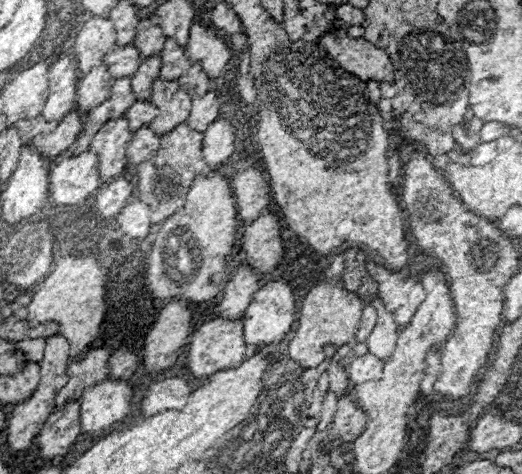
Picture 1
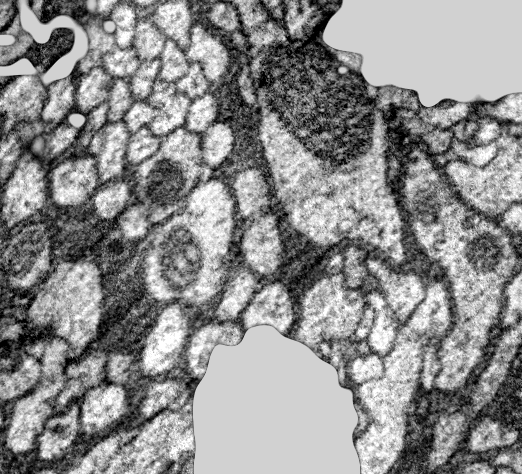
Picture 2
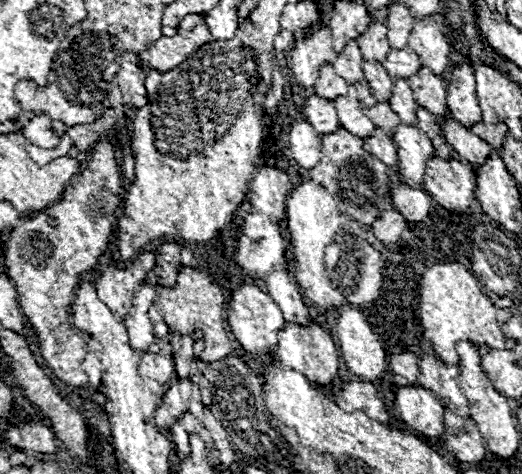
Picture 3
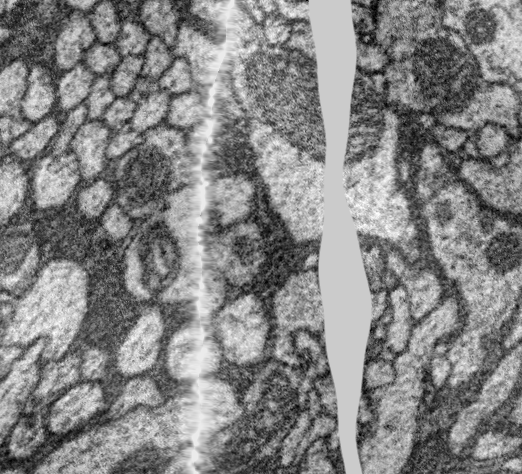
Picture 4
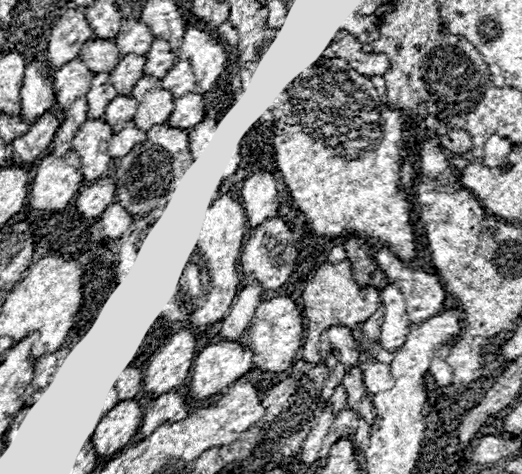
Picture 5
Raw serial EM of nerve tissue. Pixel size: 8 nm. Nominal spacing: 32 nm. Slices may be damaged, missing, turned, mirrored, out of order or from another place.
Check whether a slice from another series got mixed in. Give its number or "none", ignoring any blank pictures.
none

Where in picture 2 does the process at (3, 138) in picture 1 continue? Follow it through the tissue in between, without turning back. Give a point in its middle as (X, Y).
(8, 148)

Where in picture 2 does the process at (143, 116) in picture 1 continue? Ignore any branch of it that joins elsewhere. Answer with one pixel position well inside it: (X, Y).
(140, 113)

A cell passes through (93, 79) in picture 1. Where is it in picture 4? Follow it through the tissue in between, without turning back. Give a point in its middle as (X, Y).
(72, 87)

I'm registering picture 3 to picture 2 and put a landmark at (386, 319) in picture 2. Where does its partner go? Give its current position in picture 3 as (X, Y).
(135, 319)

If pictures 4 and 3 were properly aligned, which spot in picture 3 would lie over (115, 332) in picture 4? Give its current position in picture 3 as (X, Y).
(390, 338)

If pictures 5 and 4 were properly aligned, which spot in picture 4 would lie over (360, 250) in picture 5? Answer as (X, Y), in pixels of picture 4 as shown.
(371, 250)

